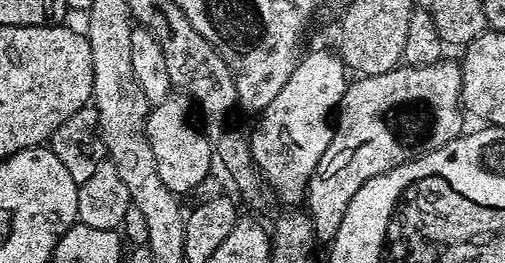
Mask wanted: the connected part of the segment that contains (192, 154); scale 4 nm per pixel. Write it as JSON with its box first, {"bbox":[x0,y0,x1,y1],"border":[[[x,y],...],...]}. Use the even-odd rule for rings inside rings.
{"bbox":[147,93,213,197],"border":[[[172,93],[147,112],[147,140],[157,161],[157,173],[161,173],[165,189],[180,197],[186,196],[186,191],[201,186],[211,171],[211,163],[213,167],[211,142],[196,124],[195,127],[191,124],[191,111],[193,115],[193,104],[186,95]]]}

